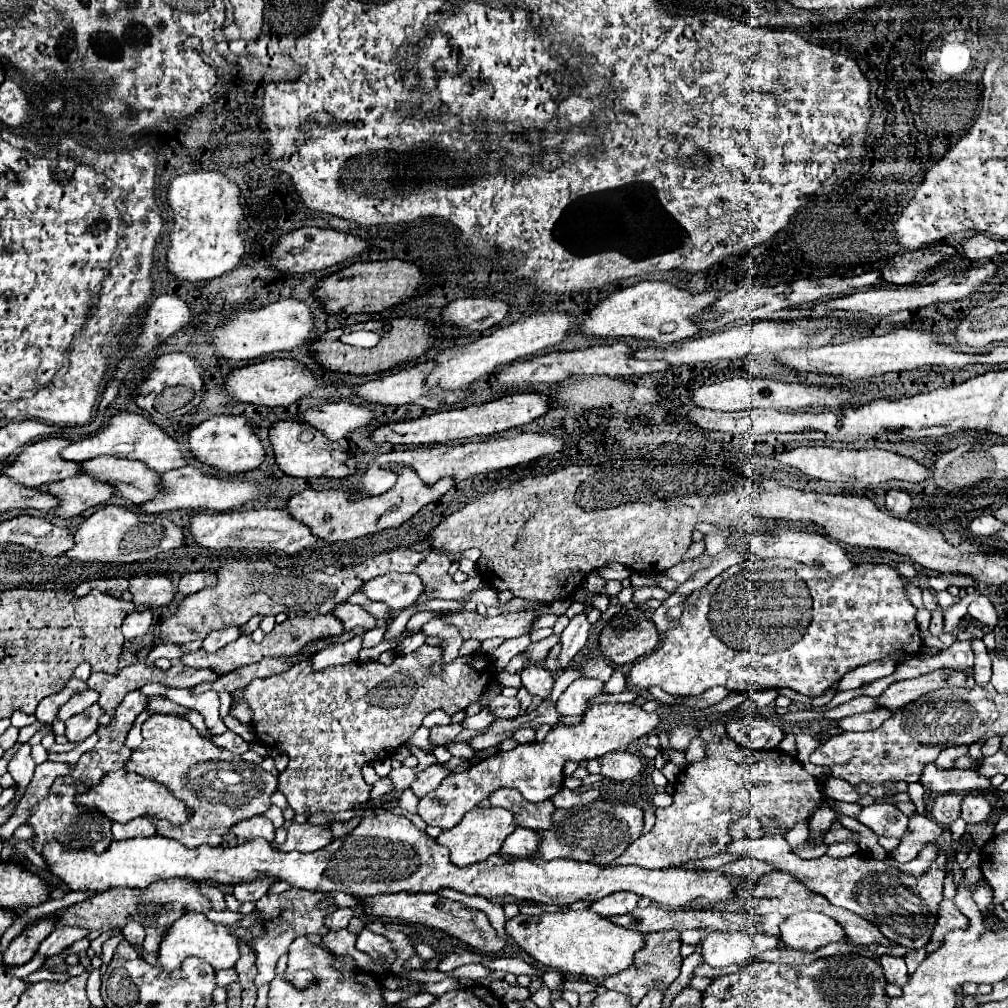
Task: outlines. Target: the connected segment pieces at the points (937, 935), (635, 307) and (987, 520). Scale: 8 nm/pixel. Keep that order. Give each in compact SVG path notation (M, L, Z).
M943 900L941 902L941 912L939 912L939 920L935 924L931 942L925 946L927 954L931 954L933 950L937 950L943 944L943 938L947 932L955 930L955 928L967 928L969 926L969 918L965 914L959 912L959 908L951 902L951 900Z
M639 282L629 288L621 288L601 300L591 312L589 318L579 326L579 332L593 338L637 338L637 340L653 340L659 344L679 342L699 332L699 326L691 322L691 316L699 318L715 318L715 314L705 312L717 300L719 294L703 292L691 294L687 290L679 290L665 282Z
M987 514L987 516L981 516L981 518L975 518L973 522L971 522L971 532L975 534L975 536L995 536L999 530L1003 530L1003 522L999 522L995 516L991 516L991 514Z

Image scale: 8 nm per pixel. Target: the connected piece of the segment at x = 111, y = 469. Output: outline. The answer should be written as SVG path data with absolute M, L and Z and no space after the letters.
M99 456L81 462L81 474L89 474L99 482L107 482L131 504L141 504L151 500L159 492L159 472L147 470L141 462Z

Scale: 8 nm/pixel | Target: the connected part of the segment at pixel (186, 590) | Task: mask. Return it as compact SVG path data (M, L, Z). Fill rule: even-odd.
M193 572L193 574L181 576L177 588L179 588L179 592L181 592L183 596L189 596L189 594L193 594L193 592L215 585L216 582L217 579L214 573L208 574L208 572L199 572L199 574L195 574L195 572ZM212 574L214 575L214 578L212 577ZM213 579L214 581L212 582Z

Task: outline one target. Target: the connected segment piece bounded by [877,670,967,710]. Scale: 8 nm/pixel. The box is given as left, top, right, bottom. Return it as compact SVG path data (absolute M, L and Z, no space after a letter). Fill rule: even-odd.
M935 670L935 672L923 674L923 676L917 676L911 680L901 680L901 682L891 684L877 698L877 706L887 708L887 710L897 710L931 690L937 690L943 686L963 686L965 680L967 680L967 676L957 670Z

